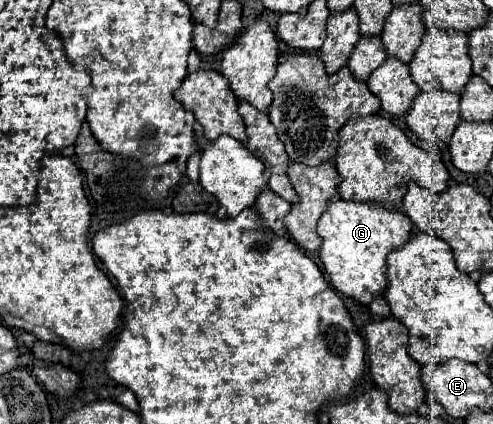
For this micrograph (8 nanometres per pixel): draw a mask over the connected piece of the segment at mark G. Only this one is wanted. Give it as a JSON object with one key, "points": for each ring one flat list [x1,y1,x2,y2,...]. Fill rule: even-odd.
{"points":[[332,199,318,221,318,235,322,237,318,253,330,283,340,293,368,305,386,287,386,255,406,243,412,227,412,221,404,213,386,209,378,201]]}

